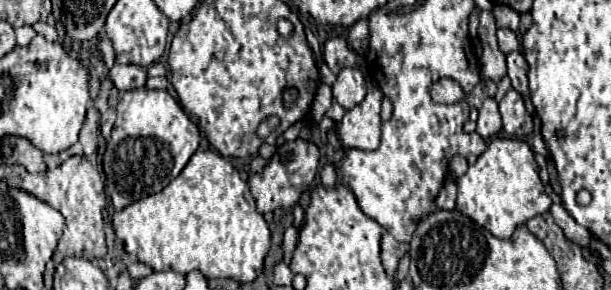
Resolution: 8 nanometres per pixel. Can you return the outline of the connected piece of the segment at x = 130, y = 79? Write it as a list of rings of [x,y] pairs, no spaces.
[[[114,65],[108,73],[108,79],[120,93],[124,93],[136,87],[144,87],[146,69],[140,65]]]

